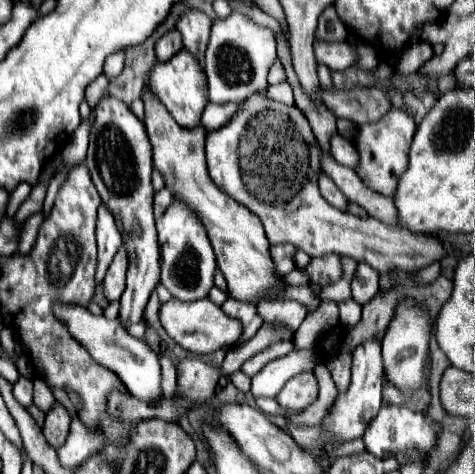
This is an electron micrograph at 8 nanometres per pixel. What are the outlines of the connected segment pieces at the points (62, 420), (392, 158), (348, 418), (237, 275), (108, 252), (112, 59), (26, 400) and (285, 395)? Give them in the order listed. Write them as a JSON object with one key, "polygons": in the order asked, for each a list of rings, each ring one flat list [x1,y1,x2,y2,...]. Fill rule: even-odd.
{"polygons":[[[56,404,48,414,46,414,46,422,42,426,42,434,46,438,46,442,52,448,60,448,66,442,70,430,70,414,64,410,64,406]],[[392,108,378,122,358,126,358,132,360,132,360,138,356,140,356,148,360,152,360,168,356,170,358,176,366,182,368,188,376,190,378,194,392,196,396,192,400,176,408,168,410,144,412,144,414,132,416,132,412,116,406,110]],[[368,338,364,344,356,346,354,362,352,362,352,382,344,394,338,394,330,414,322,420,326,424,328,434,352,440,364,434,368,422,378,414,382,406,382,386,384,384,384,370,382,370,382,356,380,356,380,340]],[[148,84,144,88,144,108,146,108,146,132,152,144,154,152,154,168,158,168,166,180,166,186,172,190,174,196,180,196,204,222,210,242,216,252,218,270,222,268,222,274,228,282,230,296,236,296,236,300,295,300,306,306,310,311,315,310,320,303,308,286,290,286,284,282,284,276,280,276,274,268,272,254,270,254,270,242,264,234,264,228,244,204,238,204,234,198,230,198,222,188,214,184,208,172,206,164,206,128,182,128,176,124,172,114,166,110,166,106,160,102,160,98,148,90],[282,284,280,292,274,294,272,290]],[[100,204,100,208,98,208,96,236,98,236,98,272,96,272,98,278,96,278,96,282,102,284,108,264,112,262,112,256,118,252,118,248,122,244,122,236,120,236,118,224,114,220,114,214,106,204]],[[118,50,118,52,114,52,114,54,110,54,110,56,106,58,104,72,106,72,106,76,112,80,112,78,116,78,116,76,122,72,122,66,124,66,124,50]],[[20,376,18,382,12,384,14,388,14,398,20,406,24,408,30,408,34,404,34,398,32,398,32,392,34,392,34,386,32,386,32,380,26,378,26,376]],[[312,370,296,374,294,378,290,378,284,384,284,388,280,390,280,394,276,396,276,400,282,406,292,408,292,410,304,410,316,398,318,398,318,378]]]}

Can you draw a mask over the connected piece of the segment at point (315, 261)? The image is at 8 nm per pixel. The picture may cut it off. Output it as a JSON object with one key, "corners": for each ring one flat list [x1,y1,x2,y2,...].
{"corners":[[326,254,322,258,312,258,306,272,310,274,310,280,328,286,342,278,342,256,340,254]]}

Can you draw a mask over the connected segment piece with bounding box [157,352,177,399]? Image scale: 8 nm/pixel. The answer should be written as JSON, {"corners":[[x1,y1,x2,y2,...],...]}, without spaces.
{"corners":[[158,352,158,359,162,368,162,391,163,395,170,399,174,396,174,391,176,388,176,379,175,373,177,378,177,372,175,371,174,363,170,358,164,355,161,352]]}

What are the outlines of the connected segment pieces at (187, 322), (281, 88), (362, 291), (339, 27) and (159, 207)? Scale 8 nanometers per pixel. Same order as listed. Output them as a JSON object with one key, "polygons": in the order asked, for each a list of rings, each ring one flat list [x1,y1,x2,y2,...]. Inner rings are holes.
{"polygons":[[[172,298,166,304,162,304,160,320,176,344,198,354,208,354,208,352,216,352,218,348,226,348,242,336,242,322,238,318,224,314,222,308,210,302,208,298,194,302,182,302]],[[287,80,277,84,270,85,266,90,267,96,274,100,282,102,288,106,294,105,294,94,291,85]],[[358,262,356,274,352,278,352,298,358,304,366,304,376,296,378,288,380,288,380,274,372,266]],[[328,6,320,20,318,20,318,30,316,30,316,38,322,40,332,40,332,42,342,42,348,38,348,28,340,22,334,6]],[[162,188,160,192,156,192,154,196,154,216,156,220,162,218,162,214,166,212,166,206,172,202,172,194,168,192,168,188]]]}

